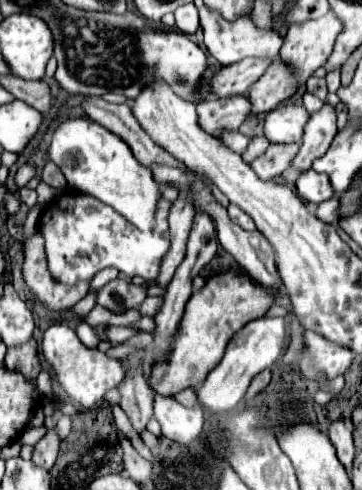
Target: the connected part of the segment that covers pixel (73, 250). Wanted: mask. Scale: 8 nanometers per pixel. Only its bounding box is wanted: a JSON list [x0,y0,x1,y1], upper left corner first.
[38,192,172,284]

